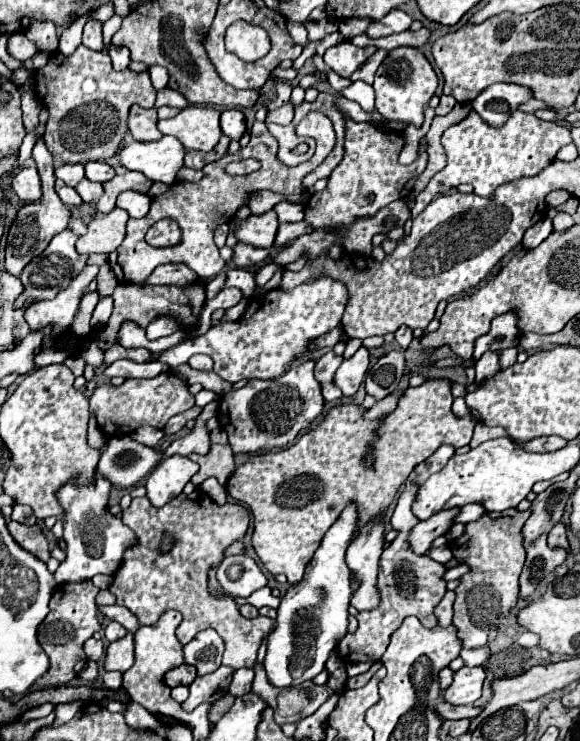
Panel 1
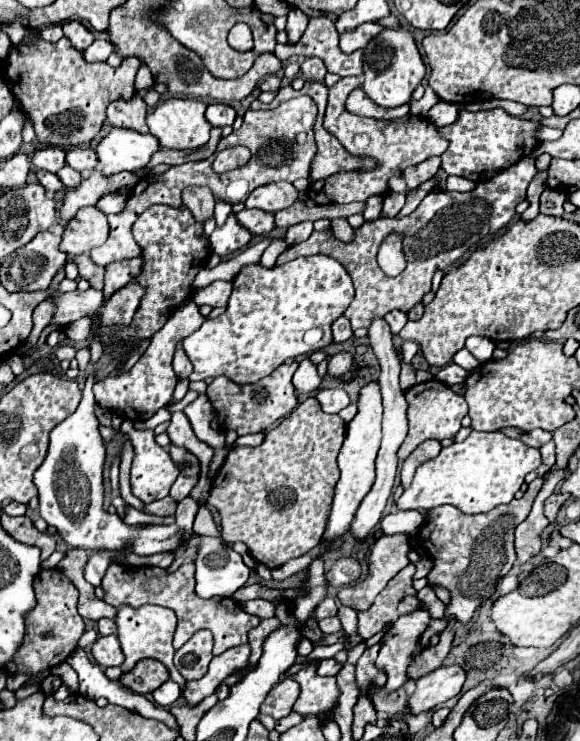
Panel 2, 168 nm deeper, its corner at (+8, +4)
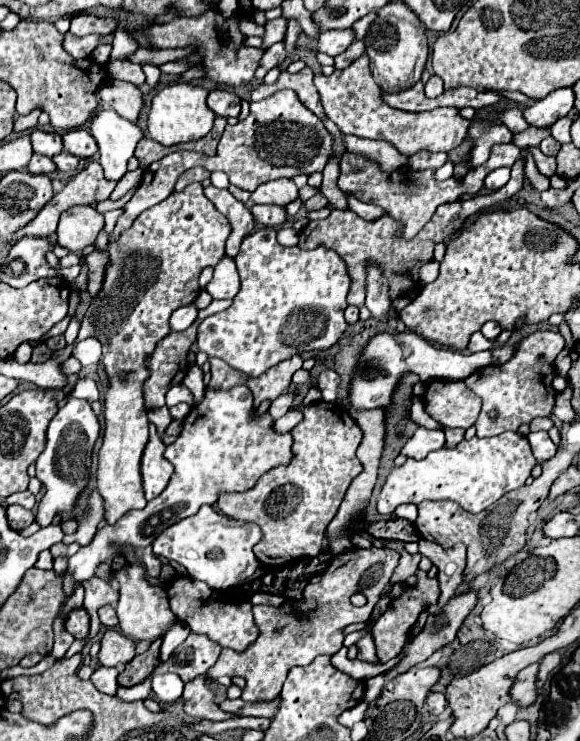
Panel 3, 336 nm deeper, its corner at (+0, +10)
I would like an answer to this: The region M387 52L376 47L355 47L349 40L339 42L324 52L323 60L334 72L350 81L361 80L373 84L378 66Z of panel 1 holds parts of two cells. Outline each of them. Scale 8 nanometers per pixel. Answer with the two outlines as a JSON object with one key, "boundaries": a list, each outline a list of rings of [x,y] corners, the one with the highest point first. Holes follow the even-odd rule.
{"boundaries":[[[[349,40],[339,42],[324,52],[323,60],[334,72],[342,77],[350,77],[366,59],[376,52],[376,47],[355,47]]],[[[376,49],[376,52],[370,55],[365,63],[350,75],[350,81],[361,80],[373,84],[378,66],[384,61],[386,54],[387,52],[384,49]]]]}

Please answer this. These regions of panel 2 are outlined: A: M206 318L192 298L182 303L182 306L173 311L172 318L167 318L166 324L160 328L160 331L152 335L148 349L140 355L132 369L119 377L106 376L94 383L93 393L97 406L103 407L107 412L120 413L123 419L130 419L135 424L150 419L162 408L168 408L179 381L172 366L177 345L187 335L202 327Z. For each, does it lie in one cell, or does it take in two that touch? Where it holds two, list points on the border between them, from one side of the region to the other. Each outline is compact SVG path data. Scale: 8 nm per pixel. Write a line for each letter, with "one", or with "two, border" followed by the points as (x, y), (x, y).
A: one

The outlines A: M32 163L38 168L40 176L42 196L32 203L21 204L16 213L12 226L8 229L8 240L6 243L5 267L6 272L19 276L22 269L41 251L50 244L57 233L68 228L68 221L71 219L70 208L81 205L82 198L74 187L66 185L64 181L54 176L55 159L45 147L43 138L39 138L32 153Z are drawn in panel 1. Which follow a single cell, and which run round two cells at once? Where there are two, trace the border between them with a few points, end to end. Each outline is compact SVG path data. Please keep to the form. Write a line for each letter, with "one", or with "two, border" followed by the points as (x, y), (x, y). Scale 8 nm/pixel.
A: two, border (57, 179), (54, 182), (54, 190), (57, 196), (69, 208)

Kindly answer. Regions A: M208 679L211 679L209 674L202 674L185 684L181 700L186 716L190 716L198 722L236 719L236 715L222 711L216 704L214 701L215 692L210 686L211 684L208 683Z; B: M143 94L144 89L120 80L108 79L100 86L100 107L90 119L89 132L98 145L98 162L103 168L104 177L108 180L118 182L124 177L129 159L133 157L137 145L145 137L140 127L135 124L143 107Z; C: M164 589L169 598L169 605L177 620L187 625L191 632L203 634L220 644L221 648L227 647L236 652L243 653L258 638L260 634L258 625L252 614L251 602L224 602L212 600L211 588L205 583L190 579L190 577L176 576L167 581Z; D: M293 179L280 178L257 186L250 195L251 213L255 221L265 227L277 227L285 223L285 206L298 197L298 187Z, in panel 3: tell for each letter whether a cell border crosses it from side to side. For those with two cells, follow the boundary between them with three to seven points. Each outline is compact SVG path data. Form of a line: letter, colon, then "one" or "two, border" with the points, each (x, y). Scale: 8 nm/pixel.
A: one
B: two, border (100, 107), (109, 107), (124, 118), (134, 122)
C: one
D: two, border (252, 204), (278, 204), (284, 207)

